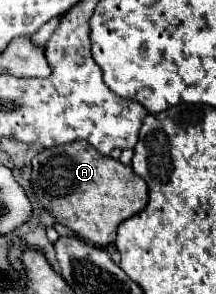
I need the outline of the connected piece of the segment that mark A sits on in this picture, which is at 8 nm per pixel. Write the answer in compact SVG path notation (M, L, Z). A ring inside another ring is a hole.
M73 141L43 149L33 157L31 183L37 201L53 213L55 221L69 227L77 237L93 245L111 245L119 223L147 205L147 183L137 177L131 165L101 157L89 143Z

